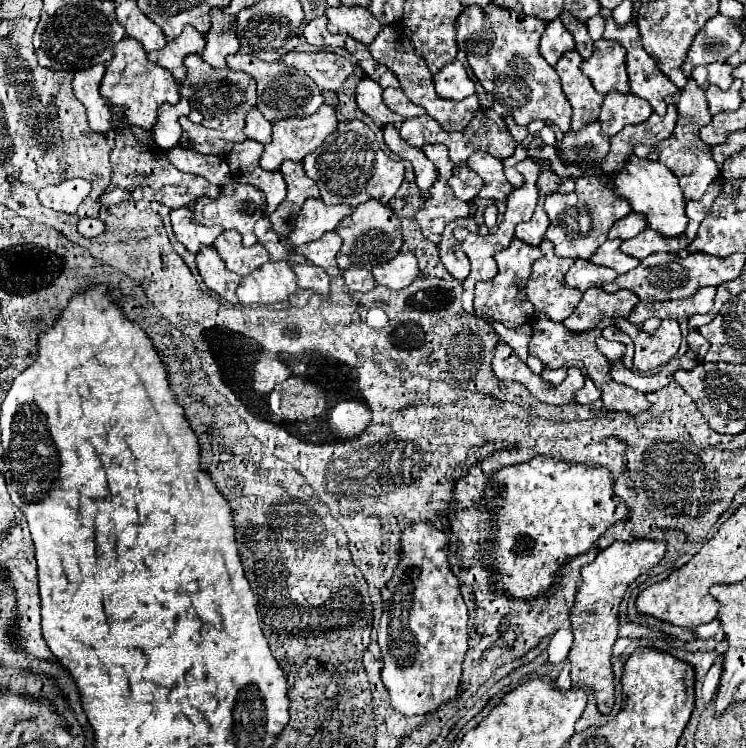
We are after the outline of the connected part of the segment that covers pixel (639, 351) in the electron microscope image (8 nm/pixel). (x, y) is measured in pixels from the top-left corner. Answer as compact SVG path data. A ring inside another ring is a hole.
M614 318L614 324L632 338L635 346L633 365L641 372L666 364L680 348L680 326L676 320L664 320L654 336L641 332L641 324L632 324L624 318Z

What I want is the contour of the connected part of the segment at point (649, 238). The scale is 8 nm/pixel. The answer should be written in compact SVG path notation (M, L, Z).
M646 228L640 236L628 240L628 242L622 242L622 252L628 254L628 256L634 256L638 260L644 260L646 256L654 254L654 252L660 252L660 250L670 250L670 238L662 236L660 232L652 230L652 228Z

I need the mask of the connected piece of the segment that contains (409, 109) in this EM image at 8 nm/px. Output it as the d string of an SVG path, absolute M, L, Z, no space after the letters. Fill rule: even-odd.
M386 88L384 90L384 102L388 104L388 108L396 114L400 114L402 118L412 118L412 116L424 116L426 110L422 106L416 106L408 100L408 96L400 90L400 88Z

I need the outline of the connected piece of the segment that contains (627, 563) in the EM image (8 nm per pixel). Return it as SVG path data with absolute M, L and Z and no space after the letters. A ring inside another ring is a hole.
M634 540L632 544L614 542L612 546L602 550L592 564L582 568L582 582L578 586L578 592L576 592L576 604L574 604L572 612L570 612L570 624L572 624L572 630L574 630L574 644L570 648L568 662L572 666L570 668L572 686L574 688L590 688L594 692L594 696L596 696L596 706L598 706L600 714L610 714L612 706L614 706L614 672L612 672L610 658L612 658L612 646L614 646L616 636L618 636L618 618L616 618L618 616L618 606L622 602L622 596L624 596L626 588L642 572L656 566L662 560L664 552L666 552L666 546L664 546L664 542L658 542L658 540Z

